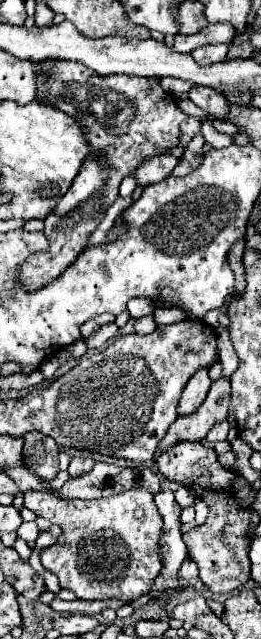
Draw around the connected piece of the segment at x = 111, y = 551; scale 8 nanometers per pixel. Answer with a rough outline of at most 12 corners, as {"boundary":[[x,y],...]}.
{"boundary":[[148,491],[24,507],[66,539],[40,563],[78,599],[130,603],[162,569]]}

